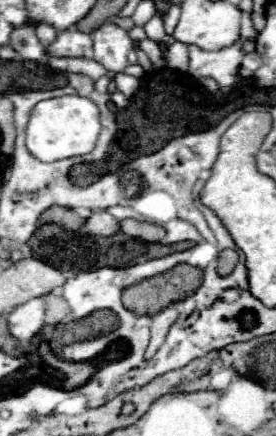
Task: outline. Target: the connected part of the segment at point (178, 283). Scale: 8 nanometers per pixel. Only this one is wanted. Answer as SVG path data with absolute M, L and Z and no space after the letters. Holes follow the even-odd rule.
M175 265L173 269L131 285L123 291L123 305L135 315L153 315L157 309L141 309L141 305L163 305L193 295L203 281L203 271L193 265ZM137 305L137 309L133 309Z

